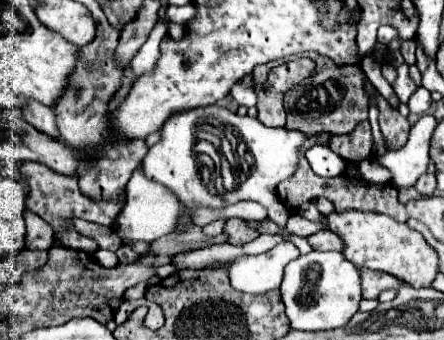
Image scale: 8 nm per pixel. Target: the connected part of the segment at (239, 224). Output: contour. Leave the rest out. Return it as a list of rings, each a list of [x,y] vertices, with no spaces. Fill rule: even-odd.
[[[227,218],[223,232],[227,234],[227,242],[233,246],[243,246],[259,236],[259,232],[255,228],[251,228],[249,224],[245,224],[245,220],[241,220],[241,218]]]

